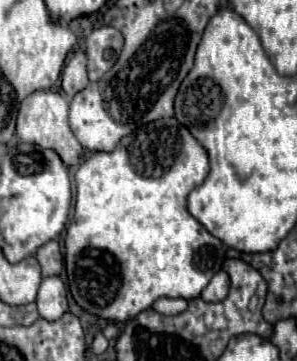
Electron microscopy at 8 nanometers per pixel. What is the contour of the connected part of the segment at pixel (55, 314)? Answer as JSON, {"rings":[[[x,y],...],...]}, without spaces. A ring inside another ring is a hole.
{"rings":[[[61,277],[43,279],[39,287],[39,295],[37,295],[37,309],[39,309],[39,315],[49,321],[61,319],[61,315],[69,311],[67,291],[65,291]]]}

